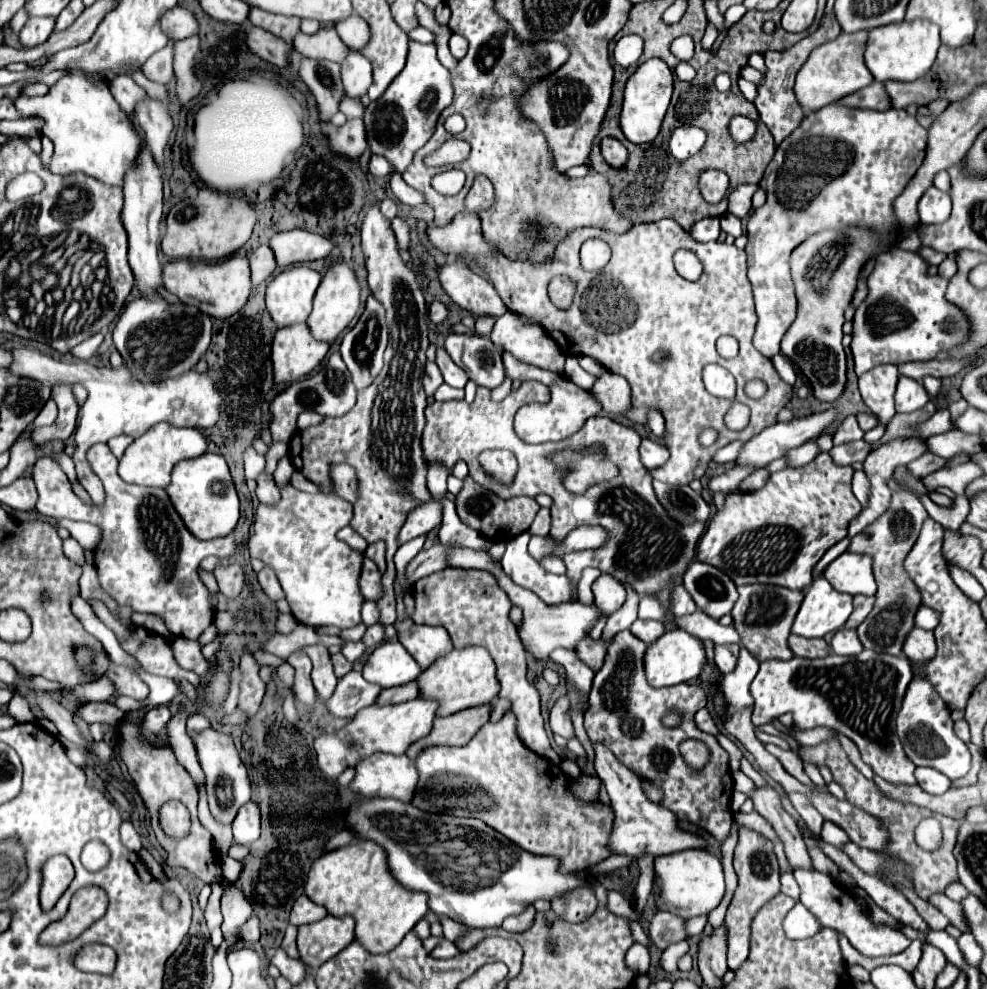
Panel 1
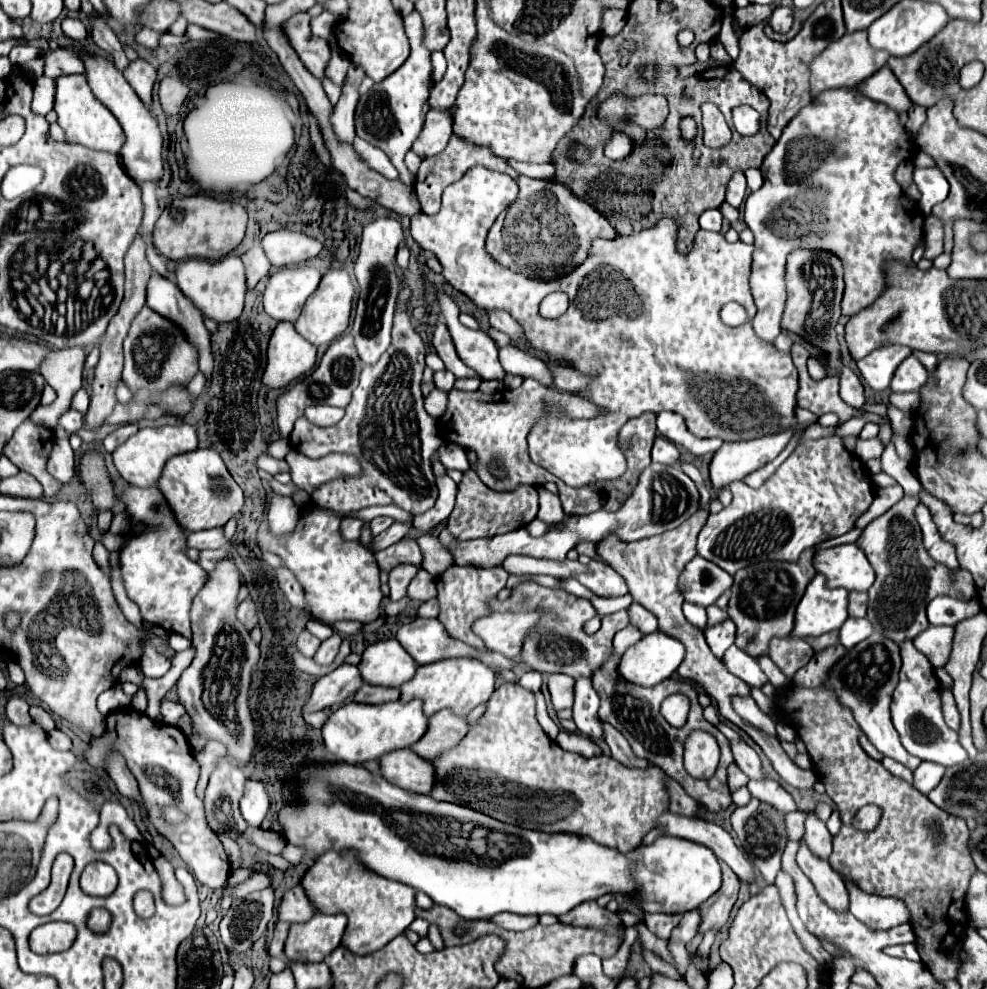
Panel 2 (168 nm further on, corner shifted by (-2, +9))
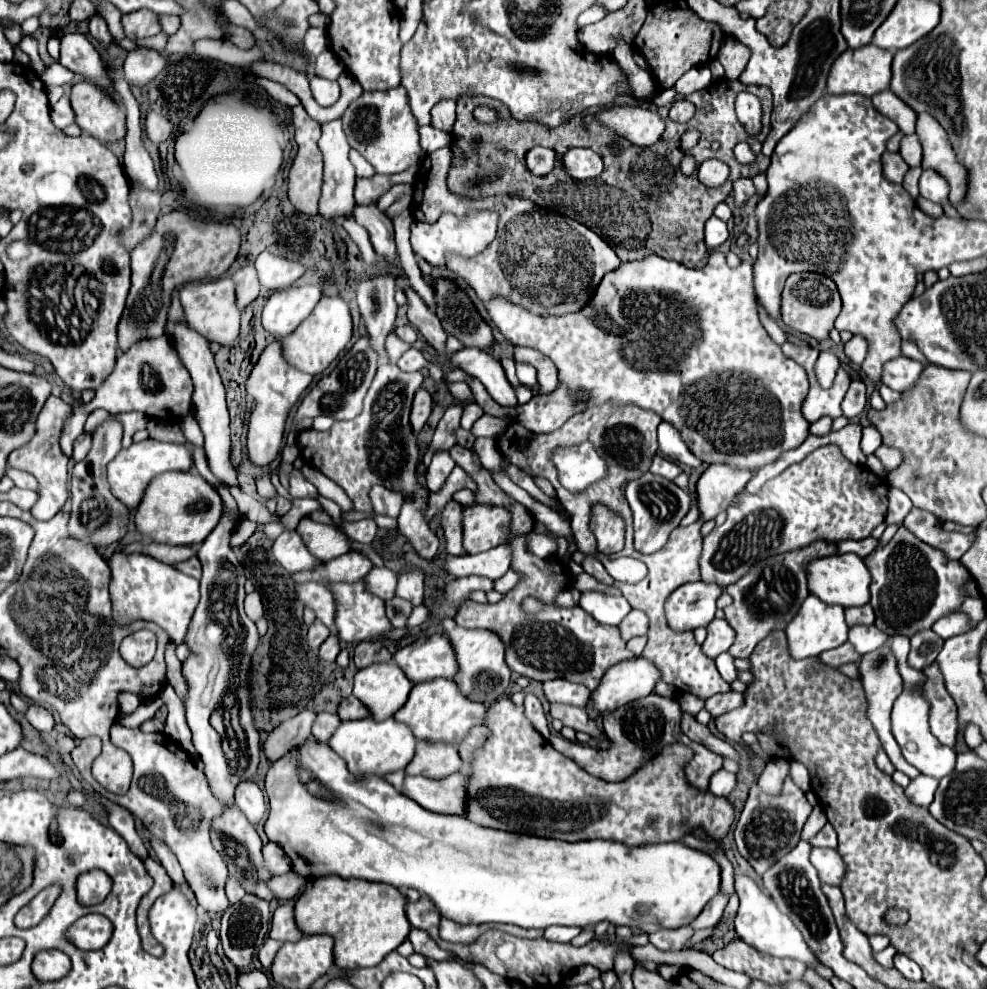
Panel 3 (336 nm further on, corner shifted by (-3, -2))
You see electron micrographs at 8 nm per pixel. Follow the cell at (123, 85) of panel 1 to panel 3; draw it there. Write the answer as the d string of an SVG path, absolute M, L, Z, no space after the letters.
M92 16L90 18L90 34L100 40L102 44L110 44L112 36L108 32L108 26L106 26L106 20L102 16Z

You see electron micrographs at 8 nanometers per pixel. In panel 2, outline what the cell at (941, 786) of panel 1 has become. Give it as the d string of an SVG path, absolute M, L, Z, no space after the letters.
M923 761L923 763L913 771L913 775L915 775L913 785L915 785L921 793L927 795L927 793L933 791L933 789L937 787L937 783L943 779L943 775L945 775L945 767L937 765L937 763Z

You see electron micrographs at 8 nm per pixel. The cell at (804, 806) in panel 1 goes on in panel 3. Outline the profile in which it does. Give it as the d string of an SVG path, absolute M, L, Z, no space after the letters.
M812 848L810 860L814 864L814 868L818 870L818 876L824 884L830 886L840 886L846 874L846 864L842 860L842 856L838 854L838 850L832 848Z

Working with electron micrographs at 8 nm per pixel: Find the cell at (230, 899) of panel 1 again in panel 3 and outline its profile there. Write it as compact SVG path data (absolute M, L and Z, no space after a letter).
M292 870L270 880L270 888L276 890L276 898L284 898L284 900L294 898L304 884L306 884L306 878L298 876L298 874L292 872Z

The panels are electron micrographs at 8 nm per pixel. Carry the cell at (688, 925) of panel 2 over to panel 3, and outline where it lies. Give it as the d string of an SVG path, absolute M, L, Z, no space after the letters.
M718 892L718 894L708 902L708 906L700 912L700 916L692 922L694 930L714 926L714 924L720 920L720 916L722 916L722 912L724 912L726 904L728 904L728 896L726 896L726 894L722 894L722 892Z

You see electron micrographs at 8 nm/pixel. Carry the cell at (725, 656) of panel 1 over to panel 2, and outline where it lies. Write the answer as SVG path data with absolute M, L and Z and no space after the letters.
M731 619L719 623L719 625L713 625L709 629L705 629L705 639L709 643L709 647L713 649L713 653L723 659L725 651L735 643L735 625Z

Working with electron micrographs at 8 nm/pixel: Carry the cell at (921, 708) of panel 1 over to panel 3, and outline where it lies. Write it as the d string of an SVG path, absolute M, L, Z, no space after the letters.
M896 634L896 636L890 638L890 648L898 658L900 674L904 678L904 692L898 696L898 700L894 702L894 708L892 708L892 734L896 734L896 742L900 744L904 758L914 768L918 768L926 776L932 776L932 778L940 780L946 774L950 774L950 770L954 770L956 752L952 748L940 744L928 728L928 710L930 710L930 706L928 706L928 702L924 700L924 696L920 694L920 688L918 688L924 682L924 676L922 676L920 670L910 668L908 662L906 662L908 652L910 652L910 640L906 636Z

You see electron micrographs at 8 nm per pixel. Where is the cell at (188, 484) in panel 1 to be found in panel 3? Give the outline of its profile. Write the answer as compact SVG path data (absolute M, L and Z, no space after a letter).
M196 470L166 472L154 478L146 486L138 510L134 514L134 522L138 532L142 536L148 536L156 544L172 544L172 546L200 544L218 524L222 506L224 504L216 494L214 486L206 482Z

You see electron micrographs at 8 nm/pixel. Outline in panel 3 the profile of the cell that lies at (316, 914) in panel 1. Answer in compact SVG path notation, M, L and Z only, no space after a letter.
M284 904L284 906L276 908L268 936L274 940L280 940L280 942L298 942L302 938L302 932L298 930L298 926L294 922L294 906L292 904Z

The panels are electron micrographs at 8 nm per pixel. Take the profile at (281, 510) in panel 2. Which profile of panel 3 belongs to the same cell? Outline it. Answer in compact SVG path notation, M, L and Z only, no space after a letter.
M282 532L272 546L272 554L276 562L284 566L288 572L300 572L300 570L314 570L318 564L322 564L316 556L312 556L302 538L296 532Z

